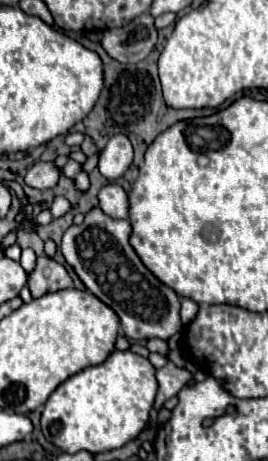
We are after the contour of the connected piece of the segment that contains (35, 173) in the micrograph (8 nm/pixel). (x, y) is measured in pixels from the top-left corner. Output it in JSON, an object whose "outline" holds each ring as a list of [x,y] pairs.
{"outline":[[[37,161],[33,167],[29,167],[25,175],[25,183],[35,189],[49,189],[57,185],[59,175],[61,169],[55,165],[55,161]]]}

